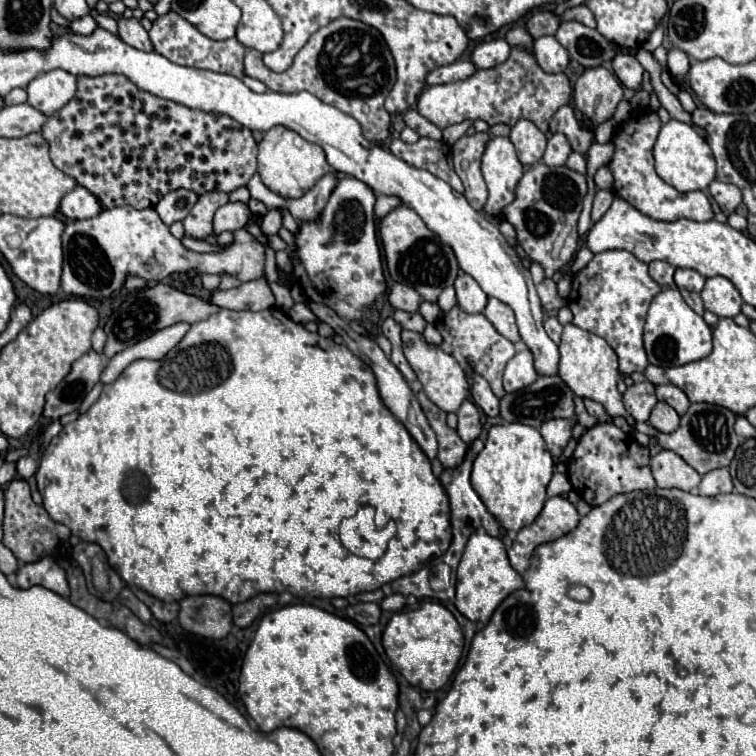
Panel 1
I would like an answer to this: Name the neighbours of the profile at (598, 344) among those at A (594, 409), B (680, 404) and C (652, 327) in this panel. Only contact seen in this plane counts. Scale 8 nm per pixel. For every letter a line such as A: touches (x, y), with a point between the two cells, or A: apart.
A: touches (600, 403)
B: apart
C: apart

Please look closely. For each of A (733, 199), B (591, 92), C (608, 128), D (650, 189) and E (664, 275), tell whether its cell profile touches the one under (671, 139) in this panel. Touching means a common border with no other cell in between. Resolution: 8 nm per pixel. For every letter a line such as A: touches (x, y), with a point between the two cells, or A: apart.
A: touches (709, 183)
B: apart
C: apart
D: touches (661, 177)
E: apart

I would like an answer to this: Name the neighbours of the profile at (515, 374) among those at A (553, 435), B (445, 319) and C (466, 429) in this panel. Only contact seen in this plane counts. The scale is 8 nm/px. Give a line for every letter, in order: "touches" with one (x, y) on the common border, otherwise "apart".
A: apart
B: touches (503, 373)
C: apart

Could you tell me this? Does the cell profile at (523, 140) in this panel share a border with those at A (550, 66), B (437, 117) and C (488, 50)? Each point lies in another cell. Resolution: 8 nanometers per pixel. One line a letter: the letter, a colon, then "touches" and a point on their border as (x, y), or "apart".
A: apart
B: touches (531, 122)
C: apart

